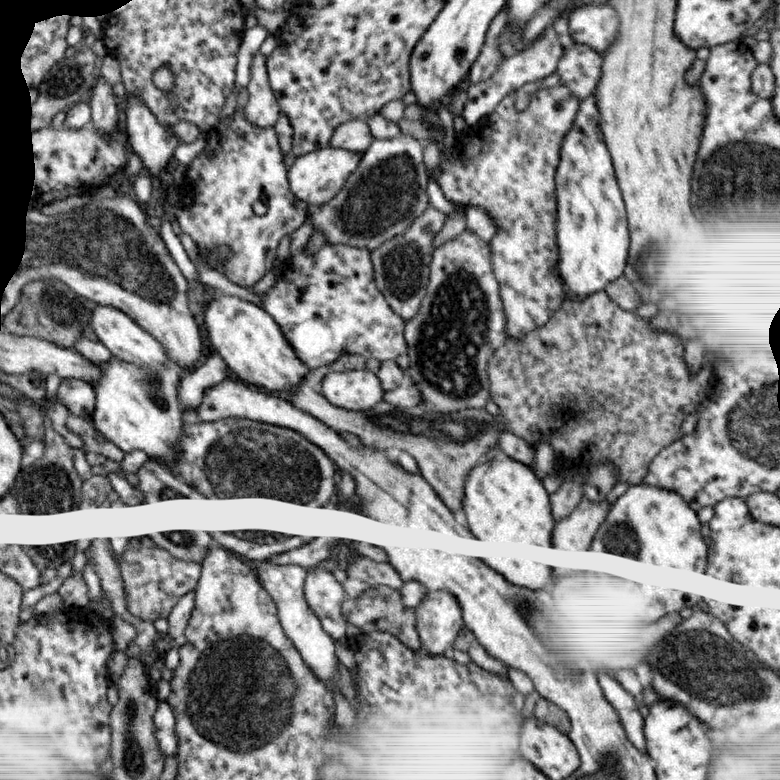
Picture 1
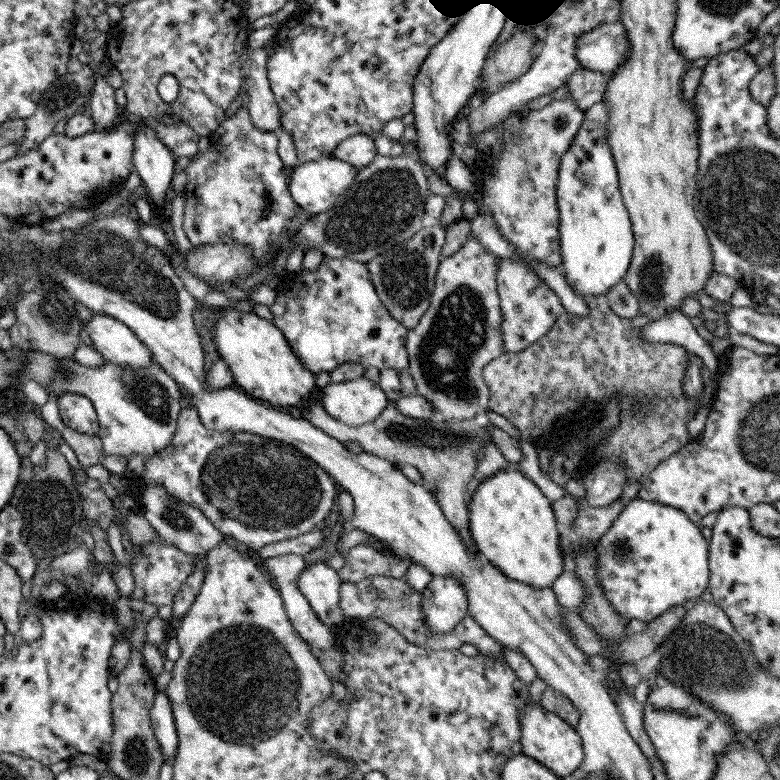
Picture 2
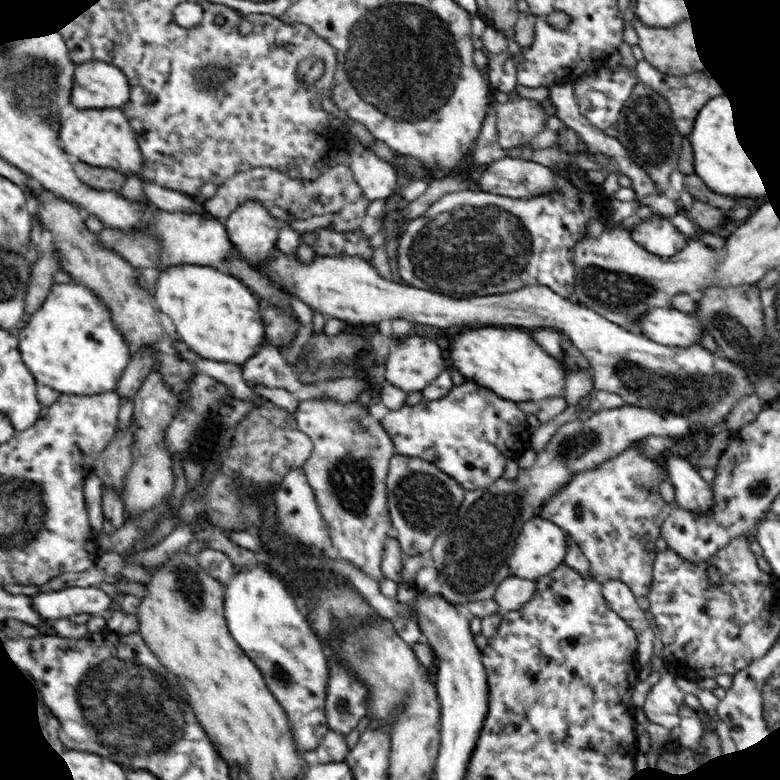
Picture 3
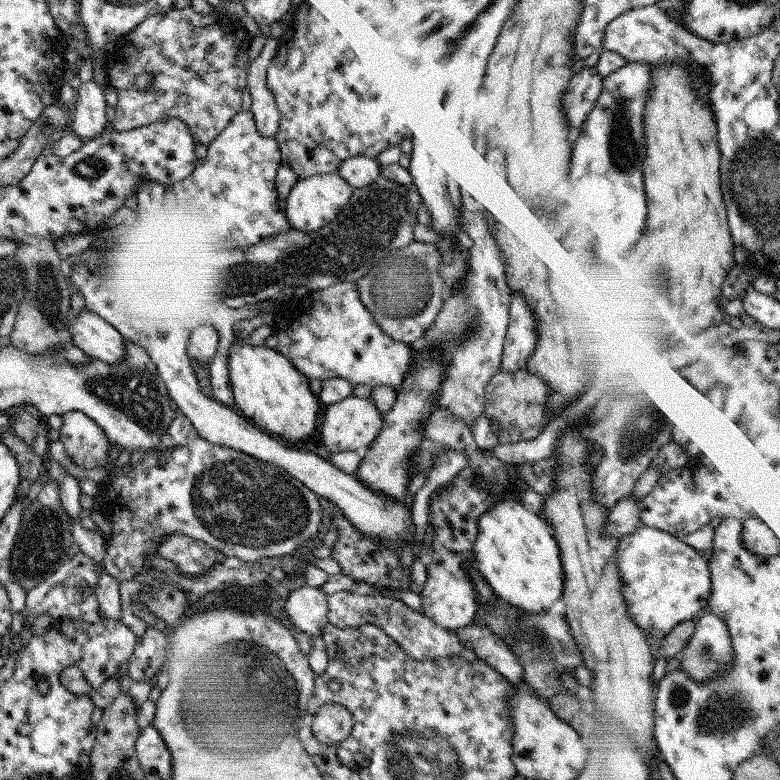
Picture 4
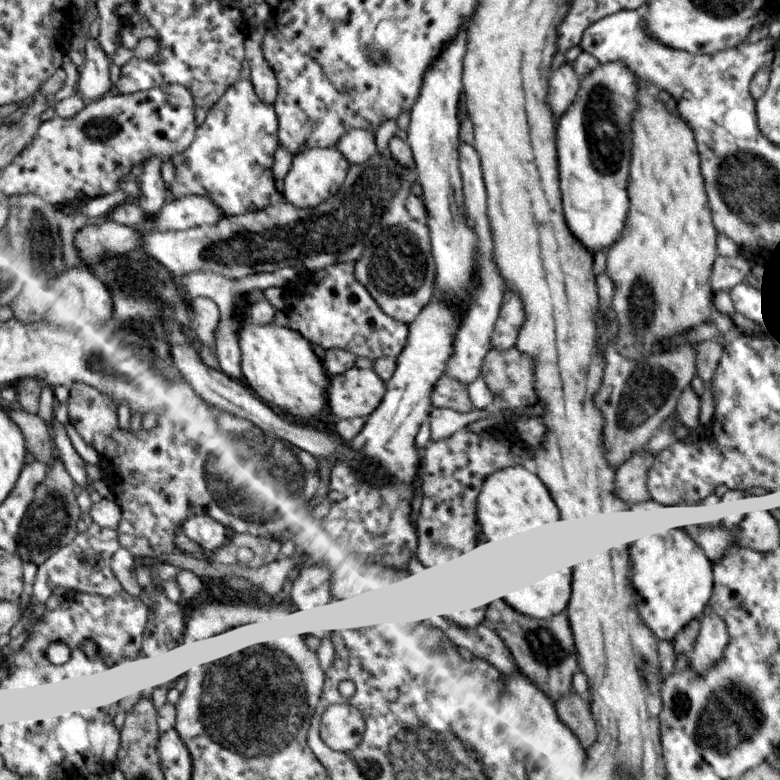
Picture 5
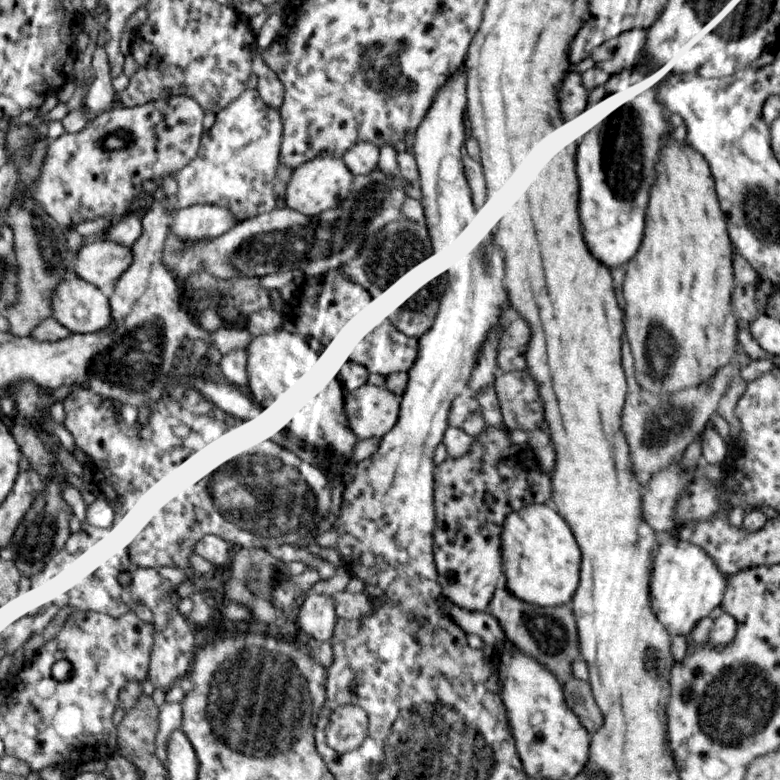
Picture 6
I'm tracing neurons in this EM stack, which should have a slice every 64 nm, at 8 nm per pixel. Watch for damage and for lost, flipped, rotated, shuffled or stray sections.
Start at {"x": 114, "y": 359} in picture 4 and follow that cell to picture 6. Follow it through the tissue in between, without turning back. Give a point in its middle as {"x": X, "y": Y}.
{"x": 80, "y": 307}

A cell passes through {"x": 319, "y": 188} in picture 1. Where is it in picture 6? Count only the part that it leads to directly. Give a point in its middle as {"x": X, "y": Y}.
{"x": 322, "y": 184}

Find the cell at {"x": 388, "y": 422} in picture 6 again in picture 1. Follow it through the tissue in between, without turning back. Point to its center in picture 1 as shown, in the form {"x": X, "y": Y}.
{"x": 356, "y": 391}

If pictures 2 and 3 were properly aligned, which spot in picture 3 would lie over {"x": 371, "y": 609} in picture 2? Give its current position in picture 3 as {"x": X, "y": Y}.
{"x": 317, "y": 182}

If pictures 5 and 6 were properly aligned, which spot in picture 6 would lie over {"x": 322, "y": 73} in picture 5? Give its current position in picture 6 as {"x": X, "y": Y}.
{"x": 327, "y": 85}

